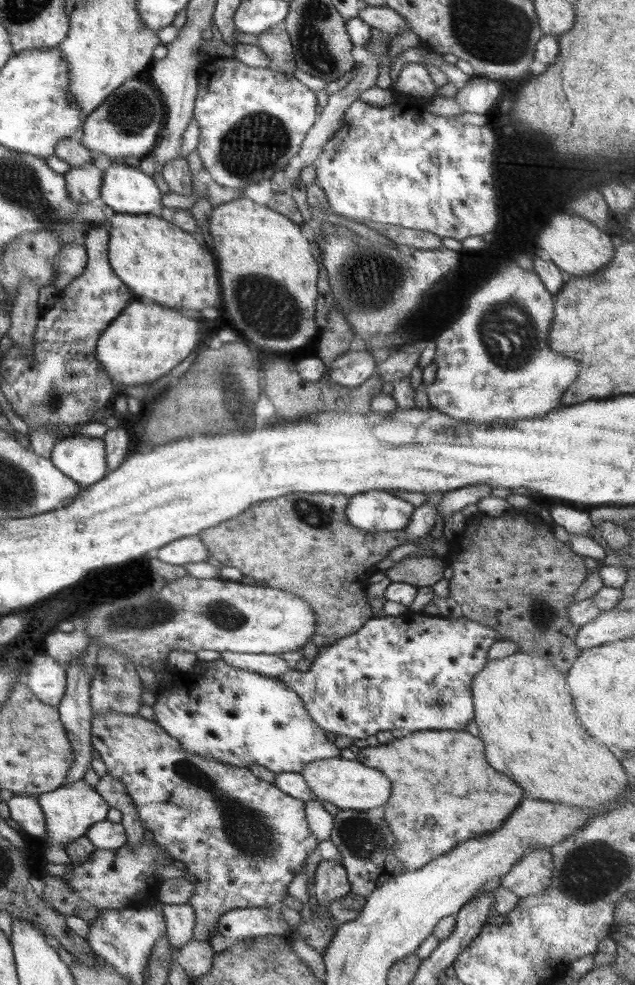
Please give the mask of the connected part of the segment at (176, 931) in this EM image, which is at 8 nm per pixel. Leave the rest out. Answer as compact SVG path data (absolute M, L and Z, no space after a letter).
M159 903L158 908L166 920L166 935L172 947L180 948L194 938L196 912L189 903L166 904Z

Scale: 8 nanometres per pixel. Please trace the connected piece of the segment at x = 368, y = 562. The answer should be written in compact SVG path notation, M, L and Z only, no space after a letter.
M290 493L288 496L281 496L280 498L274 498L270 502L258 502L255 505L250 506L248 510L238 514L236 518L230 518L224 522L220 522L218 526L208 528L203 530L204 534L200 532L198 534L201 542L208 547L208 553L210 556L216 558L220 561L221 566L234 566L238 568L244 576L251 576L254 580L262 580L266 582L268 586L272 588L278 588L278 590L284 590L290 592L290 594L296 594L298 598L304 599L304 602L308 602L308 606L314 610L314 616L316 616L316 632L312 633L312 642L319 646L320 648L326 645L332 644L334 641L337 641L340 638L344 638L356 633L357 630L360 630L367 620L373 617L372 610L370 605L368 605L368 594L366 591L366 584L368 583L368 576L371 576L373 572L376 571L376 564L380 560L387 558L390 550L402 545L409 543L409 535L406 534L405 530L398 531L386 531L383 533L375 532L364 532L362 529L348 523L346 518L346 506L350 502L349 497L344 494L308 494L308 493Z

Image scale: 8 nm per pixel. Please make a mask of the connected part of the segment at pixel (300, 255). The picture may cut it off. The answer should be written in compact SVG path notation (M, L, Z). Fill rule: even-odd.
M257 197L236 198L228 204L216 205L216 208L210 211L212 214L208 213L208 230L212 234L218 258L224 306L232 318L230 324L237 328L243 340L253 347L266 346L270 350L302 348L318 332L314 319L318 298L318 262L312 256L310 242L302 234L300 225L283 214L266 208L266 205L260 206L258 200Z

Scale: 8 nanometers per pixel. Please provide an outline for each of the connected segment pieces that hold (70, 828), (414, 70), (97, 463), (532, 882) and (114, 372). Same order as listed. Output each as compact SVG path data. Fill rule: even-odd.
M85 780L66 783L61 788L40 794L37 801L45 817L46 832L52 840L49 844L66 846L76 838L85 836L88 828L107 819L109 809L106 800Z
M410 62L406 63L398 73L393 90L420 99L432 99L436 86L426 65Z
M80 434L60 438L52 449L50 460L81 488L95 485L108 472L104 441L101 438Z
M548 847L532 849L522 853L520 861L516 861L512 870L501 878L501 886L513 891L519 899L532 898L547 890L552 869L554 864L551 850Z
M130 302L100 336L96 358L119 387L150 385L178 366L196 348L200 326L199 318L192 320L178 310Z

